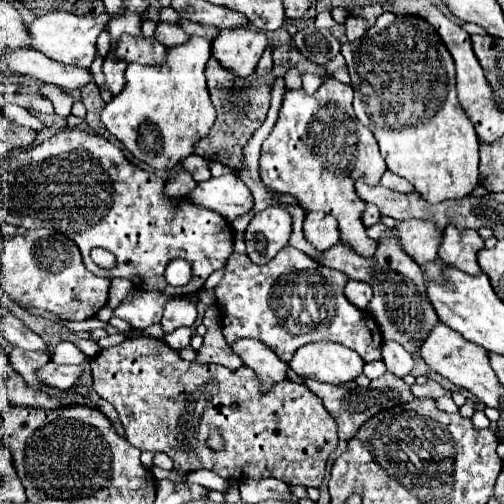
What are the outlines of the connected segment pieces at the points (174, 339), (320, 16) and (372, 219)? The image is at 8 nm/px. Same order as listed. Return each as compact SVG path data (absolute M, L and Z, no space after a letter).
M183 326L183 328L177 328L175 332L171 334L165 334L163 338L171 348L175 350L181 350L181 348L189 348L191 346L191 328Z
M317 12L317 16L315 16L315 26L320 29L330 29L333 26L337 26L337 22L333 20L333 16L331 16L331 12Z
M367 204L367 208L365 208L365 212L363 212L363 226L373 226L375 222L379 222L379 218L381 218L381 214L379 214L379 210L377 210L377 206L373 206L373 204Z

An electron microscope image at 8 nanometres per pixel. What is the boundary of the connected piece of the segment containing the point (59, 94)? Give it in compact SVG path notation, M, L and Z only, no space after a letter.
M45 84L45 86L41 88L41 94L53 102L55 114L61 114L61 116L63 116L63 114L67 114L67 116L71 114L73 98L71 98L65 90L61 90L61 88L53 86L53 84Z

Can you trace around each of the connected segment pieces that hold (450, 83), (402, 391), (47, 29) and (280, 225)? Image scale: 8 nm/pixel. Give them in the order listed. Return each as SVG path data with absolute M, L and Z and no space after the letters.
M385 12L361 40L343 44L341 54L347 60L351 86L355 90L355 114L377 138L387 168L407 178L415 186L415 192L431 204L467 196L479 180L479 140L469 116L457 100L455 64L437 32L417 16Z
M389 370L381 376L381 378L375 378L371 380L371 384L367 388L353 388L353 390L345 390L341 386L331 386L331 384L321 384L317 380L311 380L307 378L305 380L305 386L317 394L323 402L323 406L327 408L327 412L333 416L333 420L337 422L339 426L339 438L341 440L349 440L353 438L353 434L357 434L357 430L361 428L361 424L365 420L369 420L373 414L377 414L379 410L387 410L387 408L393 408L395 404L405 404L409 402L409 398L413 398L409 386L397 378L395 374L391 374Z
M57 10L35 18L29 26L29 38L31 38L31 48L39 50L41 54L49 56L51 60L57 60L61 64L71 64L71 66L81 66L81 68L89 68L93 58L95 58L95 40L99 36L99 32L107 26L109 22L109 14L103 12L95 18L75 18L75 14Z
M281 204L255 212L245 230L247 256L257 264L269 262L289 242L291 222L289 210Z

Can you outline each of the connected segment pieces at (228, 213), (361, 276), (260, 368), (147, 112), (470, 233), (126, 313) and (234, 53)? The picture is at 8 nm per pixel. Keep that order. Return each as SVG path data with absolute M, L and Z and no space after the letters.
M223 174L199 182L189 194L189 200L209 210L217 210L229 222L253 208L253 194L237 174Z
M387 228L385 236L377 240L375 254L369 258L355 254L351 246L337 242L335 246L331 246L331 250L323 252L321 264L343 272L351 280L367 282L373 288L375 302L369 302L367 312L379 324L383 338L399 342L407 352L411 352L411 354L417 352L417 346L421 346L421 338L425 338L425 334L429 334L429 330L437 324L437 314L433 314L433 306L429 306L429 302L425 298L423 270L403 250L395 228Z
M241 338L237 342L231 344L231 350L245 362L245 366L253 368L261 380L263 380L263 390L269 390L271 384L285 380L285 372L287 372L287 364L281 362L271 350L269 346L261 344L259 340L253 338Z
M189 36L181 46L167 48L161 64L129 64L125 70L127 84L121 94L113 96L101 112L105 128L119 138L127 150L151 168L173 168L203 138L215 122L215 110L205 84L205 64L211 58L211 38Z
M449 224L445 228L439 258L475 276L475 274L481 274L481 268L477 266L479 248L483 248L483 238L479 236L477 230L467 230L467 228L459 230L455 224Z
M153 290L135 292L133 300L121 302L115 308L115 316L129 322L137 330L143 330L143 328L147 328L151 324L159 324L165 304L169 300L175 300L175 298L177 296L167 296L165 292L153 292Z
M223 28L213 40L213 56L237 76L249 76L265 48L267 36L255 28Z

